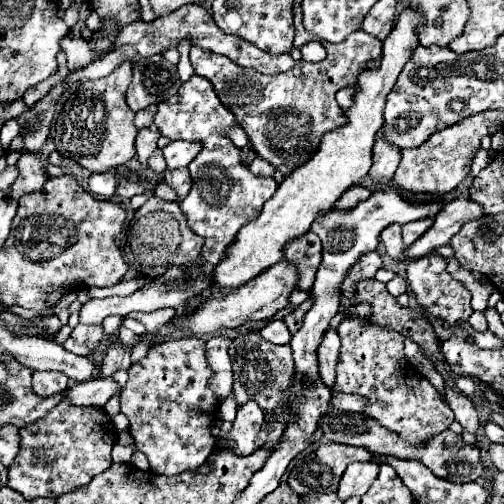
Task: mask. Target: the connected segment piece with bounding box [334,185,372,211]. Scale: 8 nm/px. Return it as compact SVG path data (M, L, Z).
M354 185L354 187L350 187L348 191L344 191L344 195L336 201L336 209L352 209L352 207L356 207L360 201L364 201L364 199L368 199L372 195L372 191L368 191L366 187L360 187L360 185Z

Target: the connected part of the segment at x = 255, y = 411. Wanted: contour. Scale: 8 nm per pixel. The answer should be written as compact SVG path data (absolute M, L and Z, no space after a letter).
M248 401L246 405L242 405L232 423L232 431L230 431L230 439L228 439L230 451L240 457L252 455L252 451L258 449L256 437L260 433L262 423L264 423L264 413L260 411L258 403Z

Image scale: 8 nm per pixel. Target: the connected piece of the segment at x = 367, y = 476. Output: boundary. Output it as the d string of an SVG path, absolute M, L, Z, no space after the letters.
M368 461L368 463L350 463L340 479L340 485L338 485L338 497L342 501L346 501L348 497L354 497L354 495L364 495L370 485L374 483L378 475L378 465L374 461Z

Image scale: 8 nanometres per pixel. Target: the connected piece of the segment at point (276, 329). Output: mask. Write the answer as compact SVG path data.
M272 319L272 321L268 321L266 327L260 329L260 335L262 335L266 341L270 341L270 343L278 343L278 345L286 345L286 343L290 343L290 337L292 337L290 331L288 331L288 327L286 327L286 323L280 321L280 319Z

